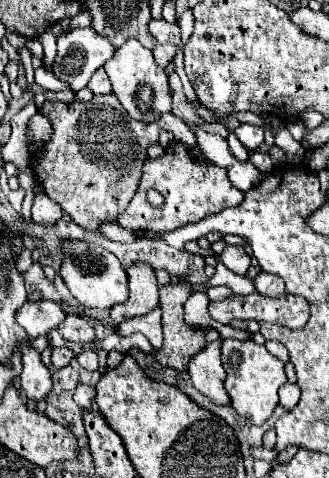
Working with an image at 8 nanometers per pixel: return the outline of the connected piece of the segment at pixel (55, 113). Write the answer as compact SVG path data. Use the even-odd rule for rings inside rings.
M113 94L93 96L89 102L75 100L73 104L45 102L41 114L51 120L53 138L33 166L35 178L45 194L83 230L99 234L101 224L117 222L119 212L131 202L141 178L145 150L149 142L157 140L147 138L149 130L165 130L165 114L155 124L135 122L125 116Z

